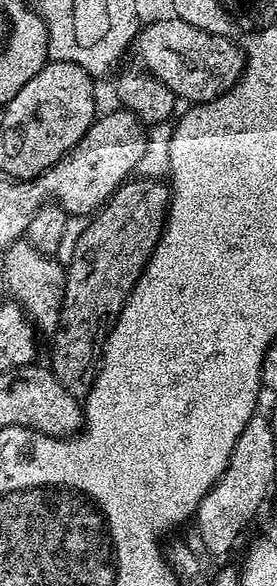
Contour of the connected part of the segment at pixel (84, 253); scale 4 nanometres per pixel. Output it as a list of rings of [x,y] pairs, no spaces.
[[[144,176],[126,180],[120,190],[96,211],[94,222],[86,225],[75,244],[75,252],[65,272],[65,307],[61,310],[61,325],[51,335],[53,355],[48,365],[59,384],[79,400],[89,395],[97,378],[107,336],[117,323],[133,285],[155,252],[159,236],[165,231],[170,197],[170,187],[164,181]]]

